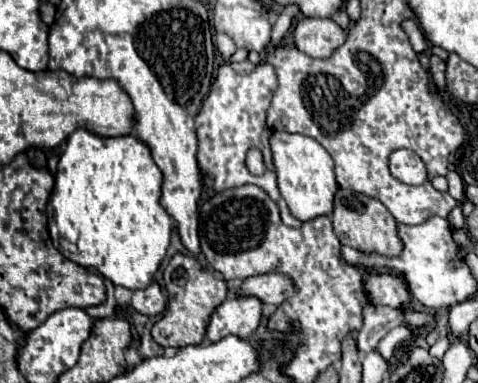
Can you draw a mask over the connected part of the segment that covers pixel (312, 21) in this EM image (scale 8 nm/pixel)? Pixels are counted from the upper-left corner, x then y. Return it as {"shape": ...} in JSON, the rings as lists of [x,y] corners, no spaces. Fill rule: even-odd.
{"shape":[[[301,18],[293,30],[295,46],[311,58],[329,58],[345,40],[345,32],[331,18]]]}

